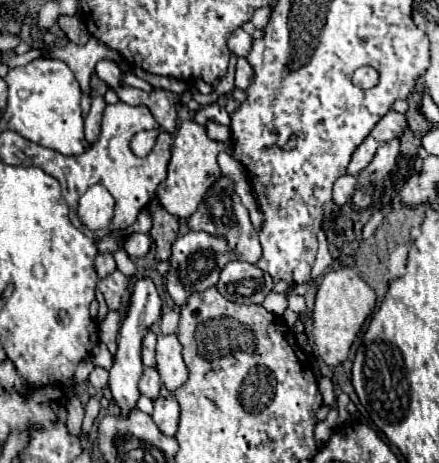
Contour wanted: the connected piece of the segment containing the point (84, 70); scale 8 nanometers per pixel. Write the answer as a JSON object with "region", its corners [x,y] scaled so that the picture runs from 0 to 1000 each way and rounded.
{"region":[[[207,80],[198,89],[198,97],[189,97],[189,102],[157,93],[153,102],[116,97],[107,106],[116,110],[116,123],[139,127],[157,140],[157,149],[171,158],[171,171],[180,175],[189,201],[203,201],[203,171],[207,171],[207,153],[221,132],[230,132],[230,127],[257,127],[257,132],[271,127],[276,132],[271,114],[262,114],[257,106],[244,106],[244,97],[235,97],[216,80]]]}

